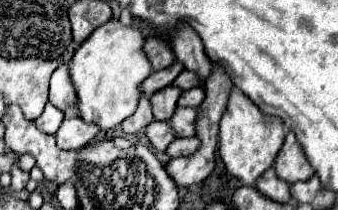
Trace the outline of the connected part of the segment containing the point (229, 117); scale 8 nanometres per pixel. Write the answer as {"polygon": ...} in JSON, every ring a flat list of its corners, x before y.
{"polygon":[[231,91,227,109,219,123,219,155,233,177,241,179,245,185,255,185,255,181,275,163,285,133,285,125,279,117,261,113,261,109,257,109,257,105,243,93]]}

